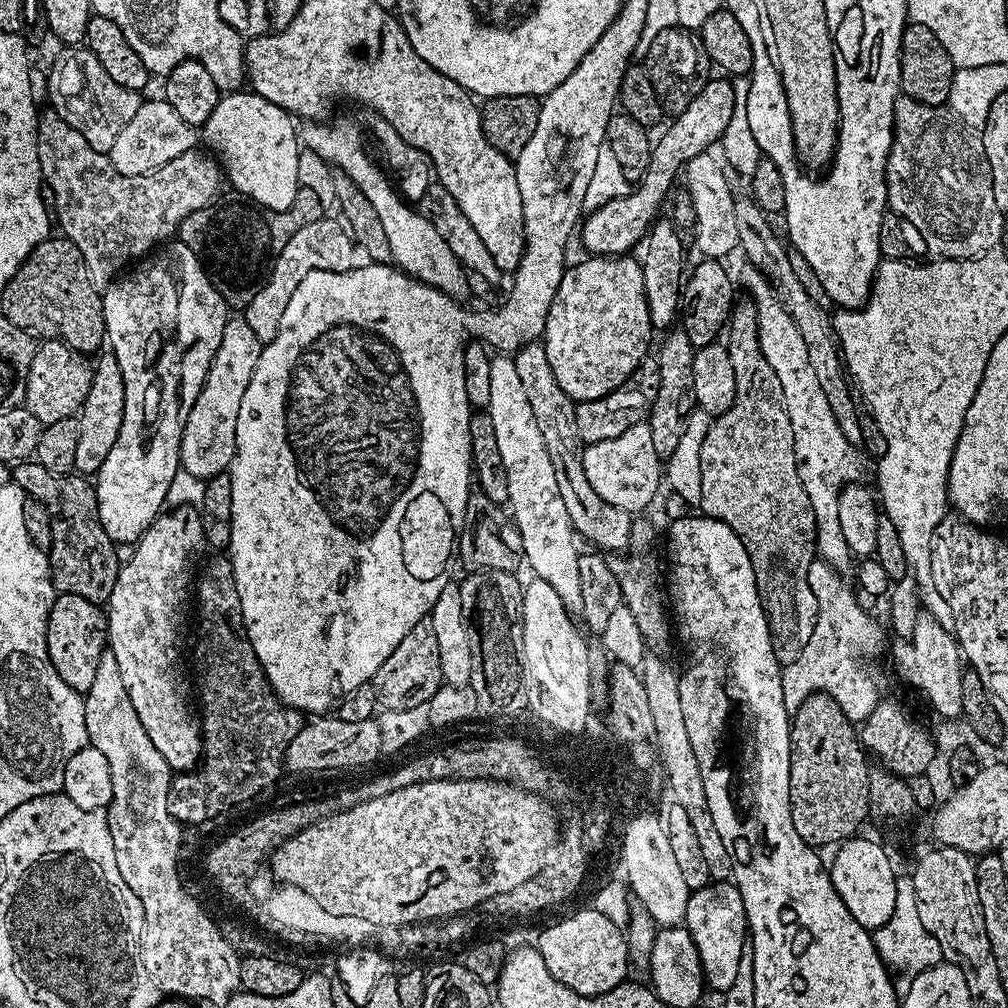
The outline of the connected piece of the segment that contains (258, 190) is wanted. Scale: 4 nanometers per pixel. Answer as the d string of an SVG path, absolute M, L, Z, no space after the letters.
M232 90L221 95L218 106L214 106L214 114L210 114L203 124L202 140L218 157L227 183L229 180L244 195L241 197L277 212L286 210L286 206L294 202L296 189L302 184L302 145L298 139L297 125L292 123L293 117L274 102L257 96L251 90Z

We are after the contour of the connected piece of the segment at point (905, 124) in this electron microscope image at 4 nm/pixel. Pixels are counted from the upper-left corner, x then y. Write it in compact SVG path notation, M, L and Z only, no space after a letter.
M903 94L896 97L894 122L892 123L892 145L888 151L888 161L884 167L884 180L888 184L888 208L895 212L911 231L913 228L924 239L924 244L928 247L930 254L929 257L941 260L971 260L977 256L983 256L985 252L995 249L1000 244L998 242L1000 235L1004 232L1006 216L1005 213L998 210L998 202L994 202L994 182L992 181L990 162L986 158L983 135L979 131L969 128L955 112L947 107L935 108Z

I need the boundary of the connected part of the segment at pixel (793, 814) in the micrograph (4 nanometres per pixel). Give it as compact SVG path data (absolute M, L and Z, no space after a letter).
M812 695L802 702L801 706L790 720L792 726L792 753L790 754L790 818L794 822L794 830L798 830L798 838L802 838L807 844L821 846L820 844L839 845L841 842L855 837L863 820L869 819L868 815L868 769L870 767L869 757L866 755L866 749L860 743L858 728L855 723L847 720L840 707L826 695Z

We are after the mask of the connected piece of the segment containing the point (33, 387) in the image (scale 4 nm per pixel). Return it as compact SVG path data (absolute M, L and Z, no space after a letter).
M44 340L37 343L36 353L30 362L30 374L26 378L24 404L40 420L41 425L53 424L67 416L76 416L90 390L93 365L88 364L81 353L60 340Z

